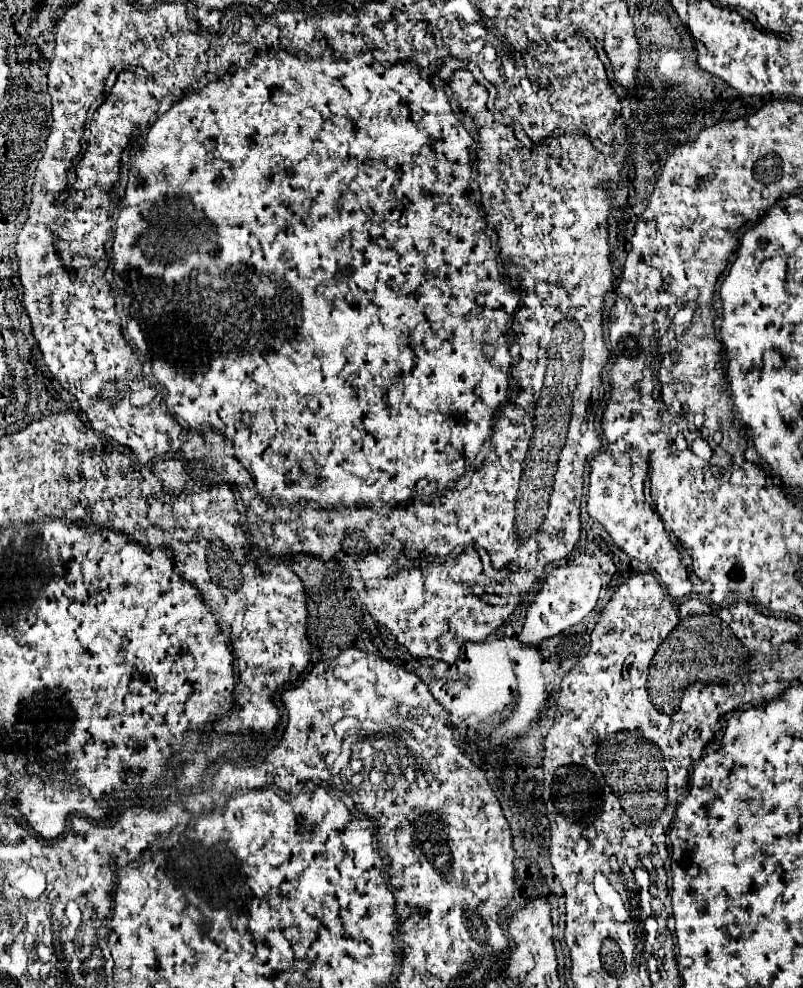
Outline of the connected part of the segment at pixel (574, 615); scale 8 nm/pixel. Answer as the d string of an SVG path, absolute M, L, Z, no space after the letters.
M562 566L562 568L552 570L544 578L542 588L536 592L530 608L526 610L526 620L524 620L518 640L526 646L540 646L546 639L578 624L596 606L598 596L600 596L600 588L602 588L602 580L600 580L598 572L592 568Z

